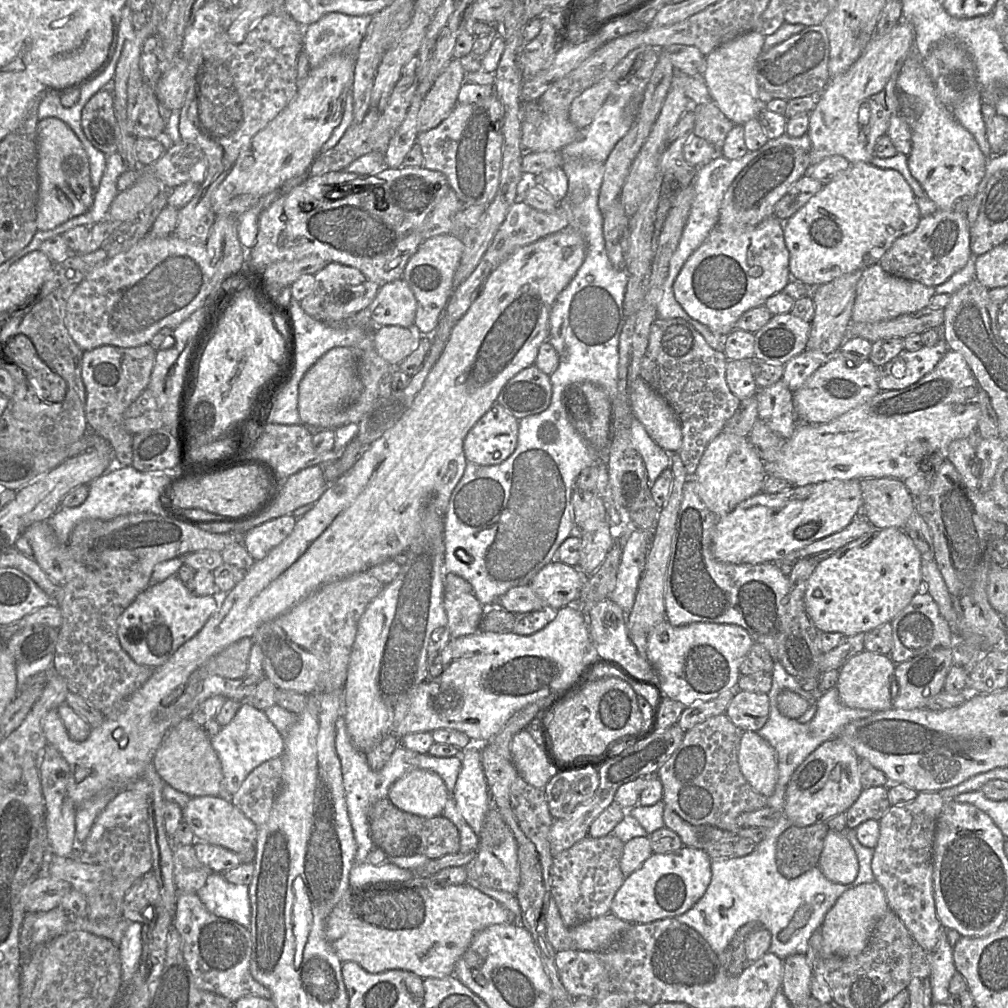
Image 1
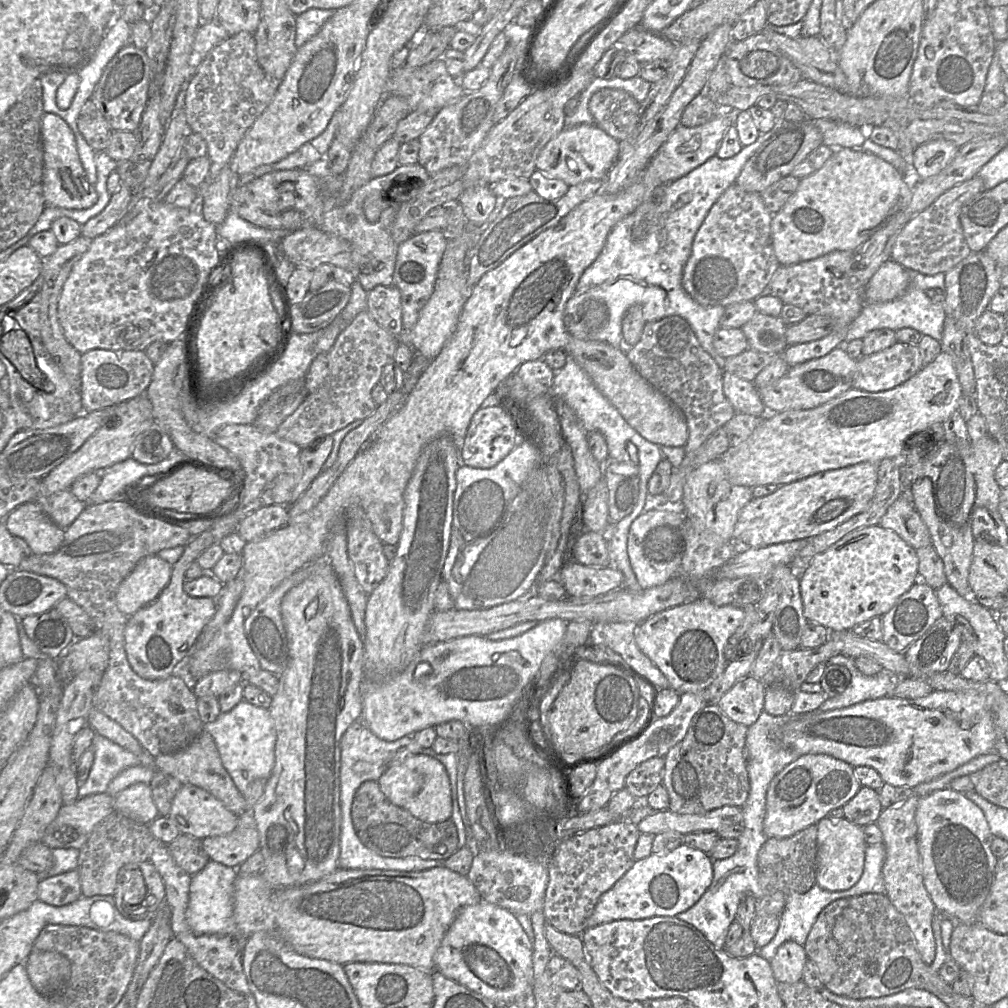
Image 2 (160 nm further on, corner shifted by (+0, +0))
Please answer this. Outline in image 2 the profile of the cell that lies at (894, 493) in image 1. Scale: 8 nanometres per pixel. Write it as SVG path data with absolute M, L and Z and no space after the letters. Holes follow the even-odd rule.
M904 495L888 508L878 525L894 531L915 550L932 545L926 525Z

